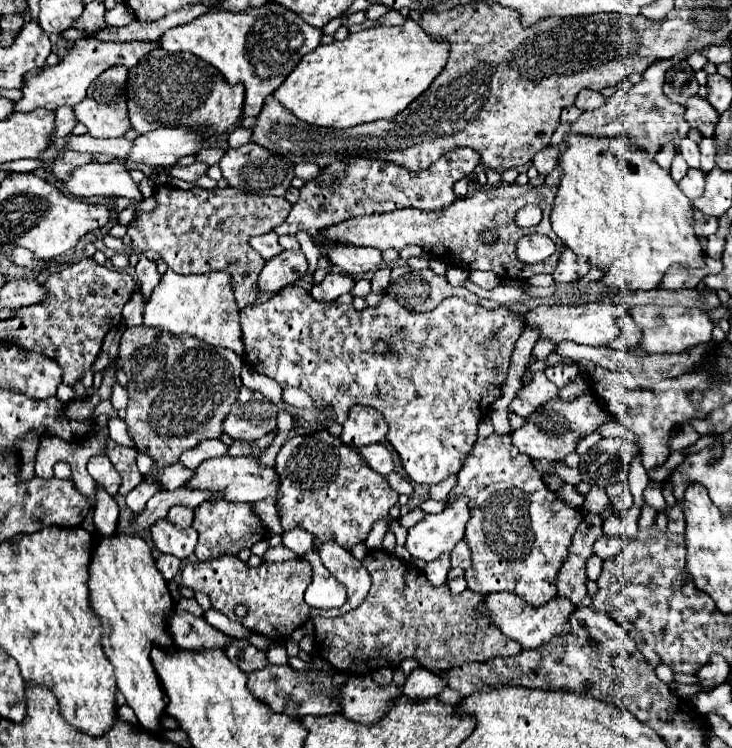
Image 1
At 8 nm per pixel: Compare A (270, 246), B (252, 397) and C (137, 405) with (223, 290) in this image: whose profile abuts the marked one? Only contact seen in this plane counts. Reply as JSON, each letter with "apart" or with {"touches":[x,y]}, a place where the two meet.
{"A":"apart","B":"apart","C":{"touches":[196,337]}}

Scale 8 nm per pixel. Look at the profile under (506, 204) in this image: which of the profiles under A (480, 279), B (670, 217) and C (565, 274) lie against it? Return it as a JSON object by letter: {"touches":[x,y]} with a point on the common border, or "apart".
{"A":{"touches":[486,271]},"B":{"touches":[550,222]},"C":{"touches":[558,260]}}

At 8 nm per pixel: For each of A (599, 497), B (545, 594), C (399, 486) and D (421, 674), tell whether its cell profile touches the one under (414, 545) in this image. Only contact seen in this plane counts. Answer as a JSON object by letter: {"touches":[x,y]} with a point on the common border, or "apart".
{"A":"apart","B":{"touches":[469,510]},"C":"apart","D":"apart"}

